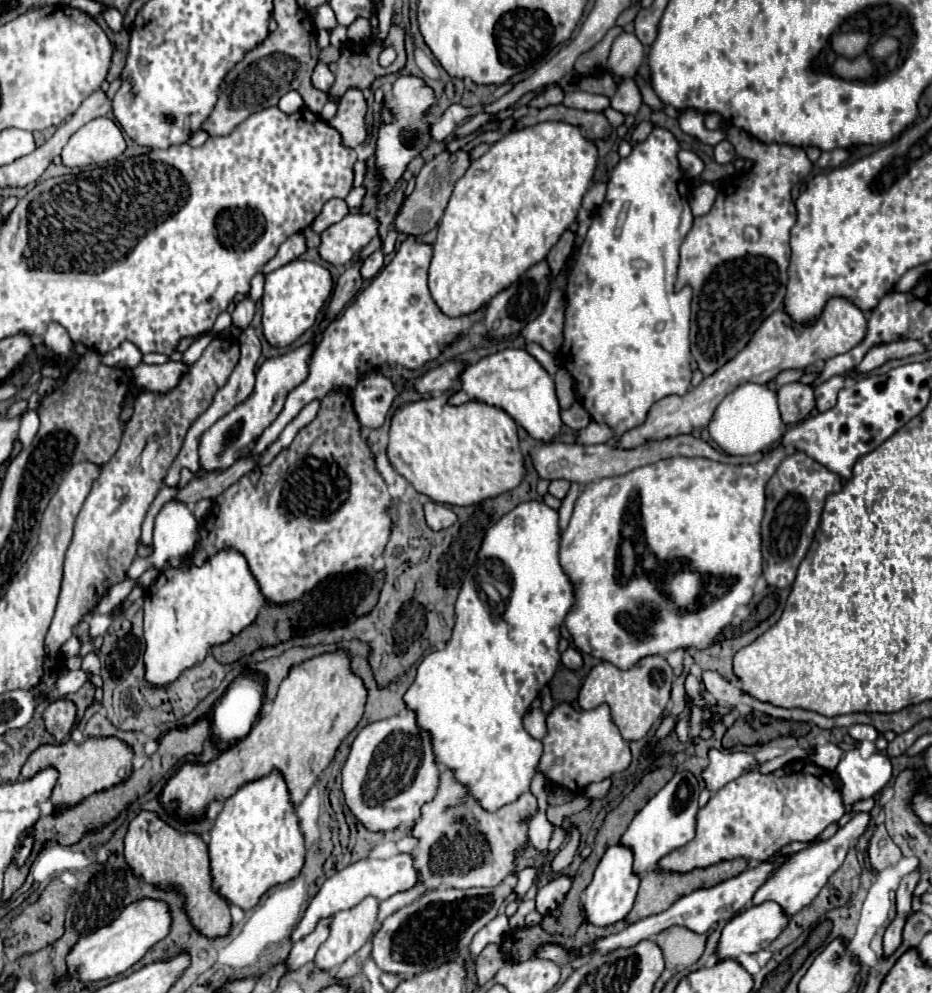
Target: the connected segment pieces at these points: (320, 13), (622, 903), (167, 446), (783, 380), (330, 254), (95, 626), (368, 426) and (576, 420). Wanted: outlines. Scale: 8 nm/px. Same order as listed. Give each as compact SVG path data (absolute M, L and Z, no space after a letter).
M328 3L316 7L316 10L314 10L314 24L320 26L320 28L326 28L326 30L334 30L338 26L336 16L334 16L334 12L332 12Z
M624 844L610 846L606 850L606 854L602 856L590 886L584 890L584 896L582 896L588 922L592 922L596 926L610 926L610 924L622 920L634 904L634 898L636 898L636 892L638 892L638 882L640 882L640 878L634 872L634 854L632 854L632 850Z
M214 338L202 352L200 360L182 376L176 390L170 394L140 392L134 398L134 412L126 424L120 448L112 460L100 468L100 476L76 518L74 538L66 552L58 608L44 642L44 676L40 684L32 688L34 694L46 696L48 690L54 688L56 680L68 672L60 654L62 644L74 636L76 626L90 616L98 600L114 586L114 580L122 582L126 578L130 564L138 556L140 526L182 448L186 432L194 420L208 410L214 394L228 382L238 360L238 340Z
M782 370L782 372L776 376L776 384L778 384L778 386L784 386L784 384L788 384L788 382L800 380L802 376L804 376L802 370Z
M348 214L348 216L344 216L338 224L332 224L328 230L322 232L320 256L334 266L346 266L378 234L378 226L380 226L380 222L372 214Z
M94 612L92 616L90 616L90 620L88 620L88 634L90 634L90 638L92 640L96 640L98 636L102 636L106 630L108 630L108 626L112 624L112 616L110 614L100 614L100 612Z
M380 372L364 374L356 388L352 390L354 412L358 416L358 424L362 430L376 430L386 422L386 416L400 396L402 388L398 388L390 378Z
M576 402L573 410L562 410L561 419L564 425L574 430L586 427L591 421L589 413L580 402Z

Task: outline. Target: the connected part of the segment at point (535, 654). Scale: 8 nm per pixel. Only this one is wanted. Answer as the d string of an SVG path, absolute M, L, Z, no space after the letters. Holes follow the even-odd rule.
M542 500L522 502L494 522L484 532L478 558L458 594L456 624L448 646L442 652L428 654L420 662L416 678L404 694L408 708L416 710L418 726L432 734L436 762L454 768L456 780L470 786L472 794L476 794L486 810L498 810L528 792L542 756L542 742L524 730L522 716L560 662L560 626L576 604L576 588L564 572L558 552L558 512ZM508 536L524 536L522 550L518 550L518 542ZM484 584L490 584L492 590L484 588Z

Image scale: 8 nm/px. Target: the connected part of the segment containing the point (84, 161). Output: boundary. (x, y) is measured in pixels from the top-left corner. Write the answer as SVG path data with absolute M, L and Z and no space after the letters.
M94 118L84 124L62 150L62 164L68 168L102 164L126 150L122 130L110 118Z

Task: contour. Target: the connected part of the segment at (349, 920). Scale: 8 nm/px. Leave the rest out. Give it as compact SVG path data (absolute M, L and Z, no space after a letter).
M368 896L358 906L334 914L328 940L318 948L314 958L322 970L332 970L360 950L374 934L378 920L378 900Z

